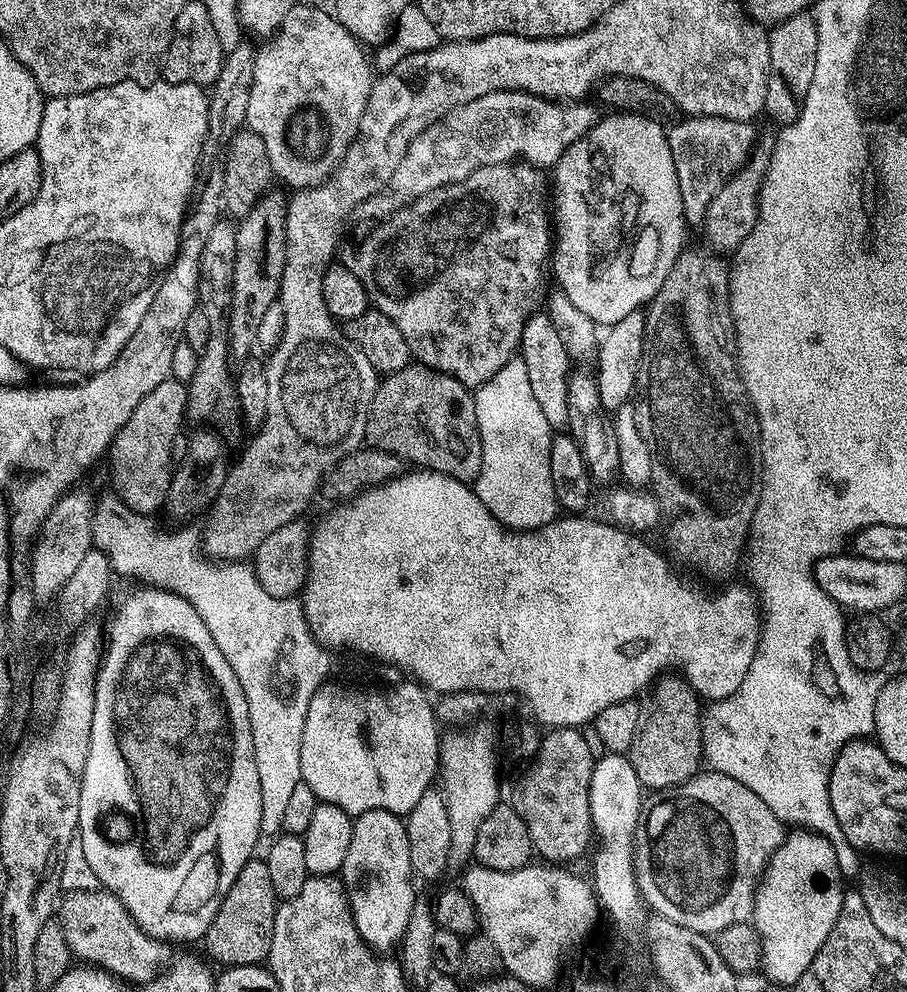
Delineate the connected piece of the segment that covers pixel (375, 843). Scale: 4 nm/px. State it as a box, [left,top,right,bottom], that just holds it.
[339,810,418,954]

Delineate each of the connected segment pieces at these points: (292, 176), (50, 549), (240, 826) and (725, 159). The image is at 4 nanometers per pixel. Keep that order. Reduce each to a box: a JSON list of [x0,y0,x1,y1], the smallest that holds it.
[[246,2,374,190],[30,490,94,601],[78,586,262,945],[668,116,758,215]]

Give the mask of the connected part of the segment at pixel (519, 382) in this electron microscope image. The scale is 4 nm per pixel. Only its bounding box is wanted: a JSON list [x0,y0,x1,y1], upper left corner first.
[474,358,558,532]

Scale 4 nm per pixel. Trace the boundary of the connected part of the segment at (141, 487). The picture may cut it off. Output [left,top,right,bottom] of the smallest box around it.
[111,378,187,514]

